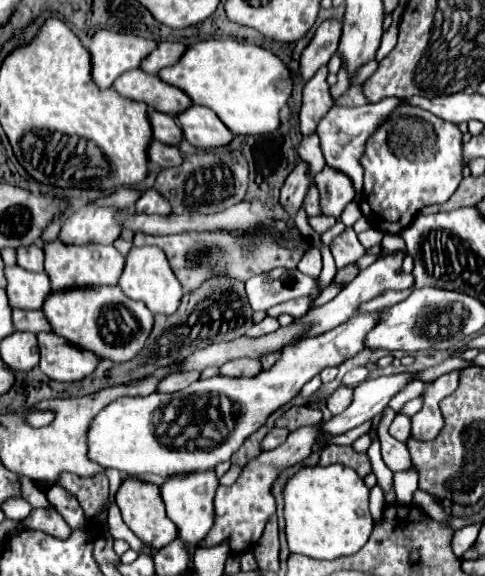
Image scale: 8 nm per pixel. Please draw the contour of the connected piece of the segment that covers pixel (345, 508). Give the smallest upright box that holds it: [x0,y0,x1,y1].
[284,467,374,559]

